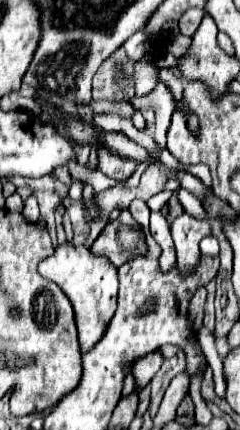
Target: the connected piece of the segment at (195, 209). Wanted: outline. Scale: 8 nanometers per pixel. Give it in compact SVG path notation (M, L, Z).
M180 188L177 190L177 198L182 204L185 212L191 214L198 220L204 220L207 218L207 212L203 208L201 201L195 195Z

